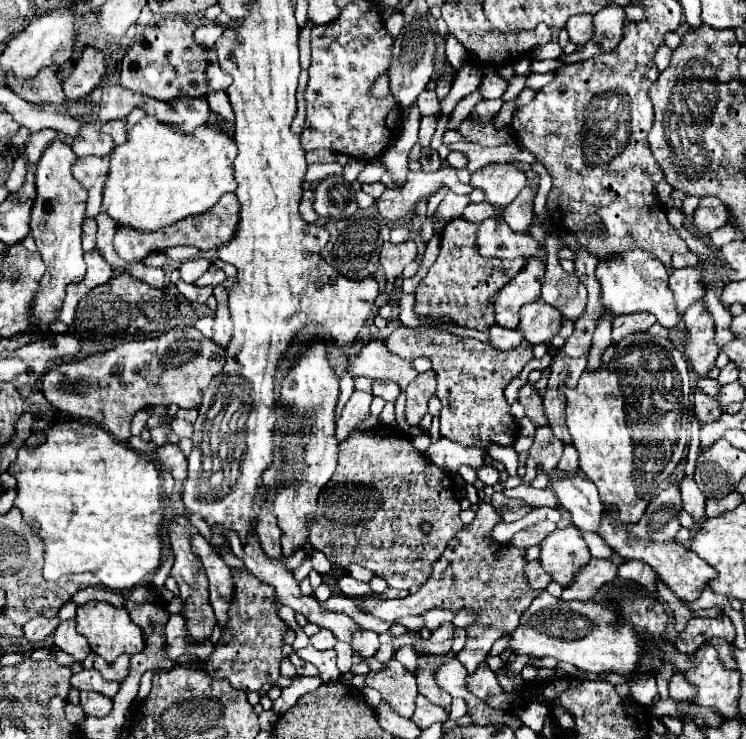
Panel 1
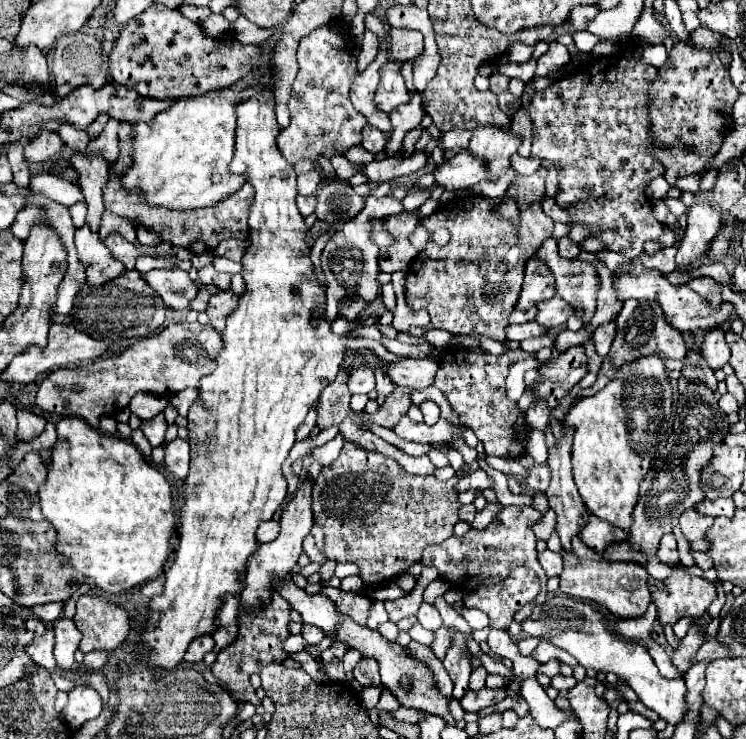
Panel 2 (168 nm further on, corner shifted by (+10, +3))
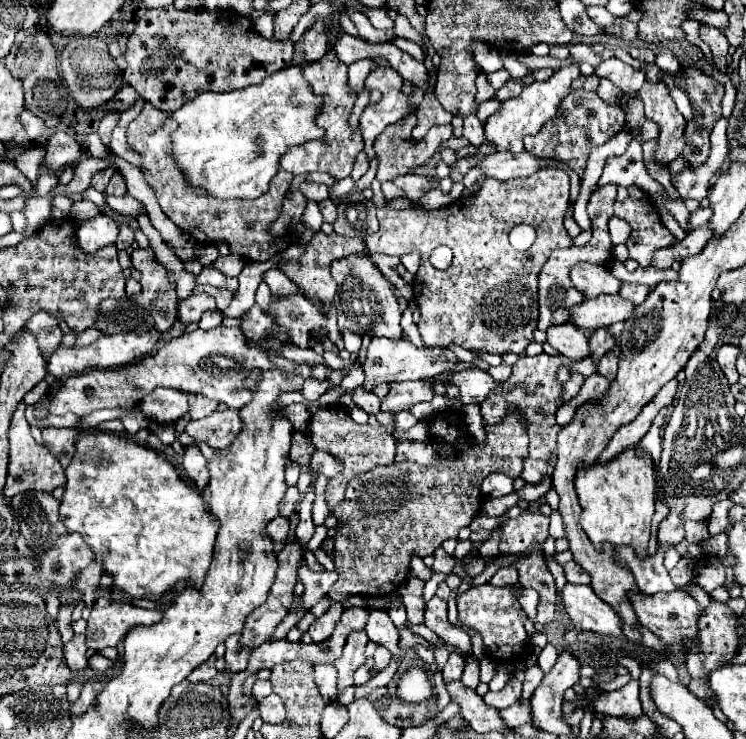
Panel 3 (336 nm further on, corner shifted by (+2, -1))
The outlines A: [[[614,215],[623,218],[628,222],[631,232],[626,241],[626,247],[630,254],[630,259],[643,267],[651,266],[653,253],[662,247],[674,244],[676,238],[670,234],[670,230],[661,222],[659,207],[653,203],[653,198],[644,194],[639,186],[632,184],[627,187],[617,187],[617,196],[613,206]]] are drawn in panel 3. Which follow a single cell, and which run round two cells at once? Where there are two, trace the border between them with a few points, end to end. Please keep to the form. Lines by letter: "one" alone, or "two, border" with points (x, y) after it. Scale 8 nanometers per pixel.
A: one

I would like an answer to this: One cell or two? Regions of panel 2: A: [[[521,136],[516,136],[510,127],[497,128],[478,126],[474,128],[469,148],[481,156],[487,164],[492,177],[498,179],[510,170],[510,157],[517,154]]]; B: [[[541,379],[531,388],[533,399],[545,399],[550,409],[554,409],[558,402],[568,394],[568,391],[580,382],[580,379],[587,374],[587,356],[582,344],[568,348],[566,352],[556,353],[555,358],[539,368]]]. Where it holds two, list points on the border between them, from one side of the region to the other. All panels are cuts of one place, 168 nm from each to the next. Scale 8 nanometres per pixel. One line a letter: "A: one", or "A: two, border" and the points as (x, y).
A: one
B: one

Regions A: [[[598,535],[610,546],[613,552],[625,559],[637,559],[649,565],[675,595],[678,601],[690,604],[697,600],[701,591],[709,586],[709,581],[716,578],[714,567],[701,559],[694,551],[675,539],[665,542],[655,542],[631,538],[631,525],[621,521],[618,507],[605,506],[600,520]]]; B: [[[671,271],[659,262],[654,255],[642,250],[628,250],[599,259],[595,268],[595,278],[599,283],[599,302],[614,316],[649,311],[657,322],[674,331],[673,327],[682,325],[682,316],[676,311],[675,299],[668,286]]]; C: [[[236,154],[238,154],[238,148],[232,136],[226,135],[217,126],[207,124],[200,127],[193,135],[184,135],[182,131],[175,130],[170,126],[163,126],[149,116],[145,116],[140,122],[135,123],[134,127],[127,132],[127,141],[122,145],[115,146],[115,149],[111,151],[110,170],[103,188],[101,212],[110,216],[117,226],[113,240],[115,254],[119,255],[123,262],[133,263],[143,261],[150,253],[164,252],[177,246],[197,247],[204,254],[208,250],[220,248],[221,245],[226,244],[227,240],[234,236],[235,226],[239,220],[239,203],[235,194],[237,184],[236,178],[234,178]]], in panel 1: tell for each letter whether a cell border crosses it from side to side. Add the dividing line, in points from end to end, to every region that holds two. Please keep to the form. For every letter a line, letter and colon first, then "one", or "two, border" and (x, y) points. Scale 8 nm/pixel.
A: one
B: one
C: two, border (234, 192), (227, 191), (207, 210), (160, 229), (140, 232), (127, 226), (117, 227)

